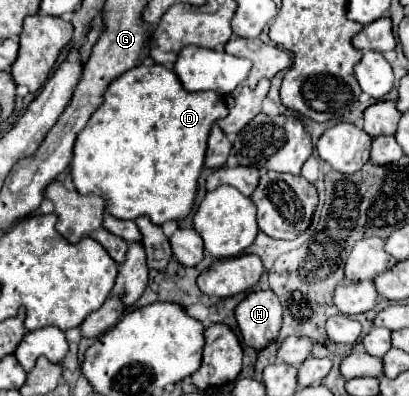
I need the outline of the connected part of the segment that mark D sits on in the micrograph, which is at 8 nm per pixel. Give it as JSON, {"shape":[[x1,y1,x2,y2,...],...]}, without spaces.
{"shape":[[138,65,134,71,120,75,114,85,106,89,104,105,94,111,90,123,78,135,72,159,72,179,76,191,82,195,96,193,104,199,106,211,118,219,136,219,148,215,152,223,178,221,186,217,194,205,200,169,204,167,206,141,212,125,226,117,228,109,222,95,214,91,188,93,178,75,164,65]]}

